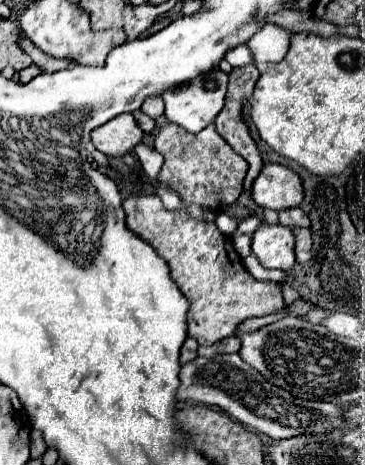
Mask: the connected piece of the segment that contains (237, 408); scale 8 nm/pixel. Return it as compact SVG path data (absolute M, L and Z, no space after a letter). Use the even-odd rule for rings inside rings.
M215 354L215 358L199 358L199 366L197 366L197 362L187 362L181 366L179 380L181 380L181 384L177 388L179 402L195 400L195 402L201 402L207 406L219 406L223 412L227 412L237 422L241 422L257 432L263 432L263 434L271 436L273 440L283 440L283 438L291 438L297 434L319 434L319 432L329 432L333 428L347 430L347 424L341 418L343 410L337 404L311 402L311 400L301 400L301 398L291 396L287 390L281 390L279 386L273 386L271 382L267 382L257 370L253 370L245 360L241 360L239 354Z

